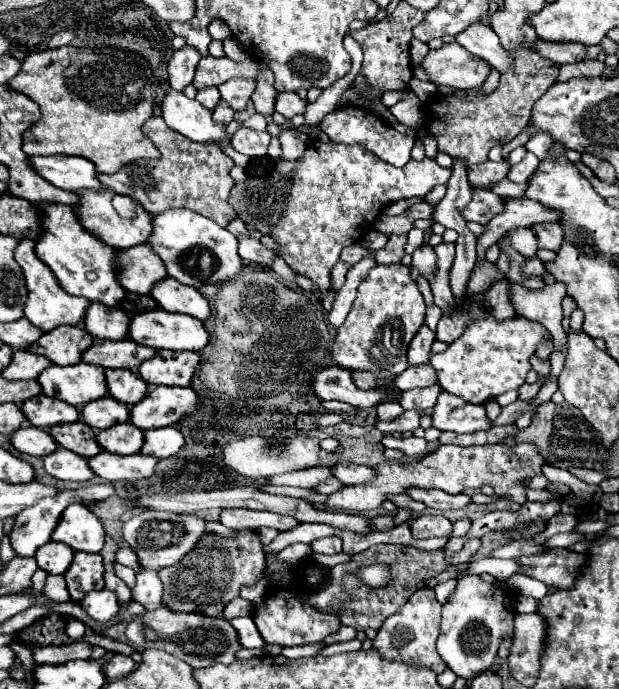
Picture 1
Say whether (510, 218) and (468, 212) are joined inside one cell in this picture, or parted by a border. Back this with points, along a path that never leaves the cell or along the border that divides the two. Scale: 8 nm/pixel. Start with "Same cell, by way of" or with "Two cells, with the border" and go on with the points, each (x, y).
Two cells, with the border (483, 225), (486, 225), (490, 220), (492, 220), (492, 218), (494, 218), (494, 216), (497, 216), (498, 214), (504, 212), (506, 205), (505, 199)

